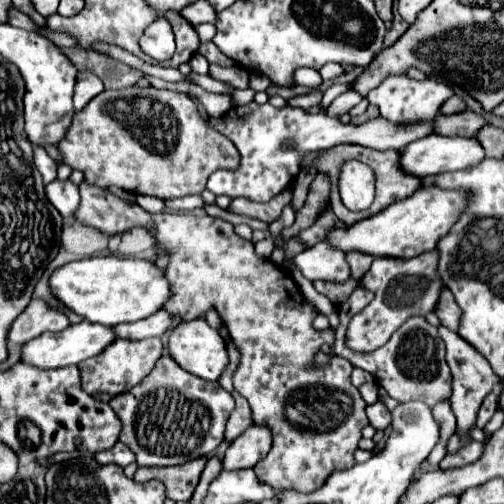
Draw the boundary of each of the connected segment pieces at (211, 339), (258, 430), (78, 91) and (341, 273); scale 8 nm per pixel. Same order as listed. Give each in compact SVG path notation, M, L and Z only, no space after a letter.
M204 318L182 320L176 328L172 328L170 336L168 336L168 354L180 368L184 368L186 372L190 372L198 378L206 378L206 380L218 380L218 376L222 374L222 370L228 364L224 338L220 336L218 330L210 328Z
M252 424L244 434L240 434L228 446L224 454L224 470L244 470L254 468L270 450L272 436L268 428Z
M79 72L74 88L73 105L75 111L82 110L94 96L104 90L103 82L90 72Z
M318 242L312 248L296 254L282 262L282 266L290 272L290 268L298 268L310 282L324 280L324 282L346 282L350 278L350 268L346 258L336 248L330 248L326 242Z

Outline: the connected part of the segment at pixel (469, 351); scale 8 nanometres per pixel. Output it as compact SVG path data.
M438 326L438 334L440 334L440 338L446 344L446 362L448 362L450 370L452 370L452 378L454 378L452 380L452 396L450 396L450 402L452 402L454 416L458 420L456 432L460 434L462 444L466 444L470 440L468 438L468 430L476 422L476 412L478 412L484 396L492 390L492 386L494 386L494 382L496 382L498 376L492 372L488 360L474 346L470 346L466 340L462 340L458 336L458 332L452 332L446 326Z

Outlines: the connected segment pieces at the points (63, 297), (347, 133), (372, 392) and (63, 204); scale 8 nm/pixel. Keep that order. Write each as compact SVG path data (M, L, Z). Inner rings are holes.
M96 256L82 258L60 266L50 274L50 292L68 310L88 322L114 326L120 322L136 322L152 312L158 312L170 296L170 286L160 268L148 260Z
M250 102L244 106L234 106L222 116L208 116L208 124L218 130L222 136L234 142L234 146L240 152L240 168L234 170L216 170L210 174L206 188L210 192L224 194L228 198L248 198L254 202L268 202L276 194L288 188L290 180L296 180L296 176L302 170L302 162L296 162L298 156L308 156L318 150L326 150L338 144L362 144L374 150L400 150L406 144L432 134L432 122L426 124L414 124L414 126L396 126L386 124L386 120L376 118L372 122L364 122L360 126L354 124L342 124L338 118L330 118L324 114L310 114L304 108L274 108L272 104L258 104ZM294 144L294 152L286 152L284 146Z
M364 382L358 390L360 390L360 394L362 394L362 398L366 402L376 402L376 398L378 398L378 386L376 386L376 382Z
M54 180L46 184L46 196L54 204L54 208L62 216L74 216L80 196L78 196L78 186L72 184L70 180Z

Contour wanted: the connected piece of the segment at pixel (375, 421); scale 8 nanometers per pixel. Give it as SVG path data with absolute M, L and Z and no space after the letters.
M378 400L378 404L370 404L366 406L366 414L368 414L368 420L370 424L376 428L376 430L386 430L392 422L392 416L388 412L388 408Z

